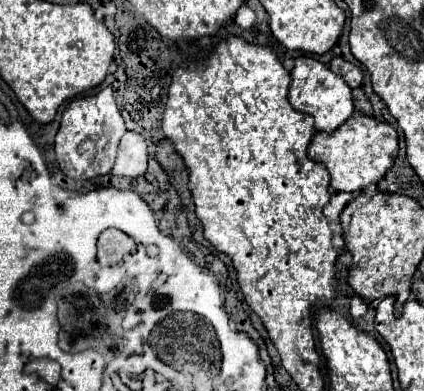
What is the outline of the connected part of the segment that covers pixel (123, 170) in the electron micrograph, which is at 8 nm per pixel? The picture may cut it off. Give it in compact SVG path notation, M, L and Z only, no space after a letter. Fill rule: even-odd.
M127 131L119 141L117 161L111 175L117 177L139 177L147 171L147 143L139 133Z

